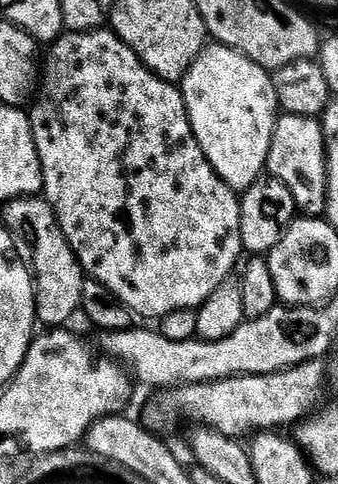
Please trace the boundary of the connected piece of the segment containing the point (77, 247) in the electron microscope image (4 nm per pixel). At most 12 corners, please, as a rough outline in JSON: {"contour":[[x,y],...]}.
{"contour":[[62,34],[27,115],[86,273],[200,308],[241,202],[180,87]]}

